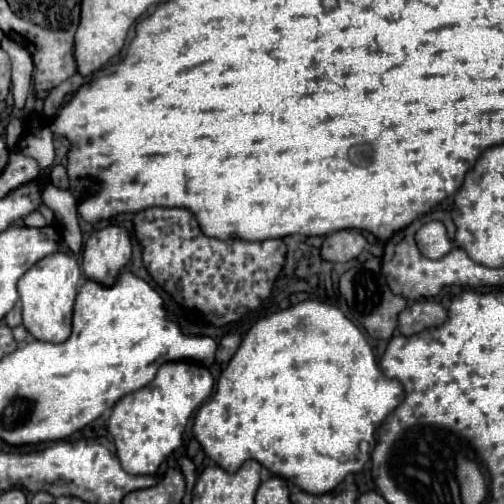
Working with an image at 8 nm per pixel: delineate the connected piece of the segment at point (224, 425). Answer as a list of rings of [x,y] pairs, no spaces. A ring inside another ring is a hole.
[[[302,301],[286,311],[278,311],[261,317],[250,327],[250,331],[246,333],[246,337],[242,339],[240,349],[236,351],[236,355],[230,359],[230,363],[226,365],[226,369],[220,373],[218,385],[216,385],[216,393],[198,409],[194,421],[196,421],[196,431],[192,427],[194,437],[198,439],[198,443],[202,445],[204,453],[218,465],[222,467],[226,473],[236,473],[236,469],[248,461],[254,459],[260,465],[264,465],[266,469],[270,469],[272,474],[284,477],[286,481],[298,485],[302,491],[306,493],[328,493],[332,491],[348,473],[356,473],[364,467],[364,463],[358,459],[358,451],[360,451],[360,443],[368,443],[368,447],[374,447],[374,431],[382,425],[384,417],[388,417],[388,413],[392,413],[396,409],[396,405],[400,405],[400,401],[404,399],[404,389],[396,379],[386,379],[382,375],[382,371],[378,369],[376,361],[374,361],[374,353],[366,341],[366,337],[362,335],[362,331],[334,305],[326,305],[326,303],[318,303],[318,301]]]

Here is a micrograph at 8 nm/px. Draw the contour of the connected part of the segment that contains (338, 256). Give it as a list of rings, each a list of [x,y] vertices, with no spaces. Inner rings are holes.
[[[344,229],[344,231],[336,231],[324,237],[322,247],[320,247],[320,257],[324,261],[344,263],[344,261],[356,259],[364,247],[366,247],[366,239],[362,237],[360,231]]]

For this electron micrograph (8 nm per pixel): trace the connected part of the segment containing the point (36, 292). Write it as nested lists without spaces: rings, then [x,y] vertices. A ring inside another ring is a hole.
[[[52,253],[40,259],[32,269],[28,269],[18,281],[18,295],[22,301],[24,327],[34,339],[60,343],[68,339],[72,331],[72,305],[76,299],[76,287],[82,273],[78,263],[66,253]]]

